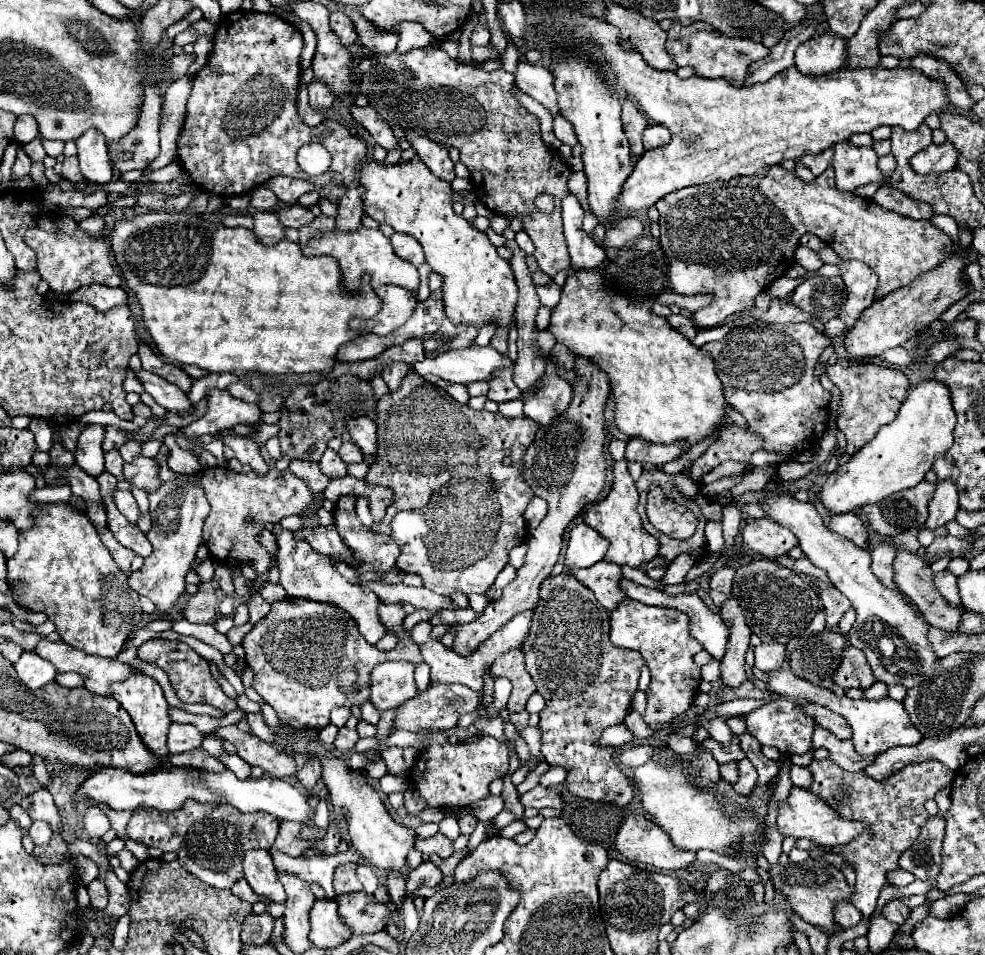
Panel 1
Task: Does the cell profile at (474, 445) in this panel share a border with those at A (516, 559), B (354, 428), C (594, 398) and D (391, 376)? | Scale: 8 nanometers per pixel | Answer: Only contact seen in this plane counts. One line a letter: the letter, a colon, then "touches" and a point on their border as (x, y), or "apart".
A: touches (511, 548)
B: touches (376, 439)
C: touches (521, 463)
D: touches (401, 384)

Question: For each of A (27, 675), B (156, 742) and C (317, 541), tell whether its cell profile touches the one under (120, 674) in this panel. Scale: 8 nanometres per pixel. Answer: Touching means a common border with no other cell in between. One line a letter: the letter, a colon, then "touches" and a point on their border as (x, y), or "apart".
A: touches (46, 661)
B: touches (121, 682)
C: apart

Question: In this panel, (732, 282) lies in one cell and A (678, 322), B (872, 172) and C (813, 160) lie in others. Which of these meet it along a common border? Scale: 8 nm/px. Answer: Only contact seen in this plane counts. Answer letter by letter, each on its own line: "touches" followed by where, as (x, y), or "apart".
A: touches (694, 323)
B: touches (834, 182)
C: touches (822, 171)

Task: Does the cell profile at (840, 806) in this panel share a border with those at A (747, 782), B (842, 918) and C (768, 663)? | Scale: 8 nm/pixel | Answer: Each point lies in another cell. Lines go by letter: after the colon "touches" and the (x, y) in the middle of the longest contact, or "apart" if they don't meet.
A: apart
B: touches (856, 908)
C: apart

